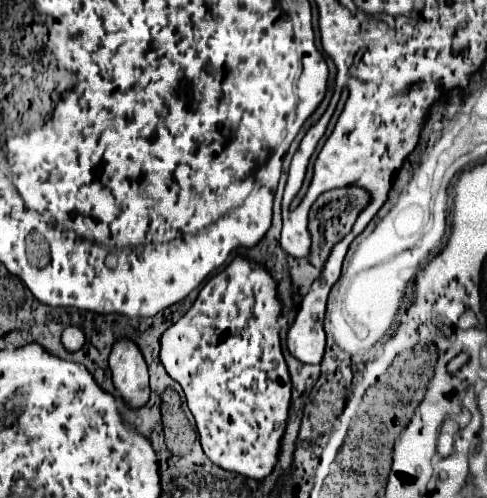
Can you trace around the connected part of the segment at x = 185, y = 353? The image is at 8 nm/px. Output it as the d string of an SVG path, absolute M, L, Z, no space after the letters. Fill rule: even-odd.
M236 258L208 280L192 308L160 336L160 362L184 390L206 456L216 466L254 480L268 476L278 462L280 438L290 408L290 376L280 350L278 316L280 302L272 276L256 262Z

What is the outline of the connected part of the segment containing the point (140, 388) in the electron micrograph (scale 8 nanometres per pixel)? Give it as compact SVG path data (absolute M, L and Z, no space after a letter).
M118 340L110 354L112 382L130 408L142 408L150 398L148 368L144 356L130 340Z

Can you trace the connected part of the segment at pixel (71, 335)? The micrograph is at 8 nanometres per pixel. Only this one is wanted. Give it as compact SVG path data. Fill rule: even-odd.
M72 326L72 328L64 330L60 340L62 340L62 346L68 352L76 352L76 350L80 350L84 346L84 332L78 326Z

